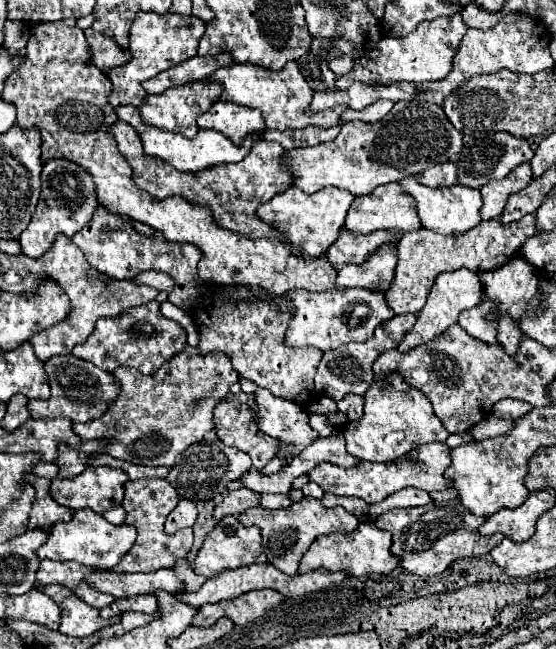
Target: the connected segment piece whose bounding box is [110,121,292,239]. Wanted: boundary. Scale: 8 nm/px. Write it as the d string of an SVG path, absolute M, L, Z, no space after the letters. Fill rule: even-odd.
M122 121L114 123L110 127L110 133L118 141L120 153L130 163L130 167L134 171L136 185L140 189L148 191L152 197L166 199L170 195L182 195L190 203L210 207L214 211L214 219L218 221L218 225L238 233L246 239L258 239L258 237L282 239L282 235L278 235L278 231L274 231L266 223L260 223L260 219L254 215L254 211L262 203L270 201L274 195L292 187L292 175L290 175L290 169L286 167L286 161L284 161L286 149L280 143L268 143L264 139L256 141L252 145L250 153L242 161L232 163L232 165L216 165L212 169L206 169L206 171L200 171L198 175L194 175L194 173L176 171L174 167L164 163L162 159L148 157L144 153L140 135L128 123L122 123Z

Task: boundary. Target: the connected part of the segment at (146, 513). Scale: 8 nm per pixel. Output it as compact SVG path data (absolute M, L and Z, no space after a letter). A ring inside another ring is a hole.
M140 479L126 483L126 495L122 499L122 507L126 511L126 525L136 527L138 535L132 549L126 553L118 565L111 571L116 573L150 573L158 569L172 569L178 559L186 559L192 549L192 529L180 529L174 535L164 533L164 523L168 513L178 505L178 493L166 479Z

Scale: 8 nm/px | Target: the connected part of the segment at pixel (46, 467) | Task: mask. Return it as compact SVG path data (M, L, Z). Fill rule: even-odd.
M39 461L34 466L31 473L39 477L46 477L49 479L53 479L54 477L57 478L58 471L59 471L58 466L54 465L53 463Z

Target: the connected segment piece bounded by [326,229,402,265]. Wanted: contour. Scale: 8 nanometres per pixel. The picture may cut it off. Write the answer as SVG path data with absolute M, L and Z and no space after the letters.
M340 229L340 237L328 247L326 259L334 265L346 265L346 263L364 263L370 253L378 251L378 247L386 243L398 245L402 235L390 235L390 231L374 231L370 235L358 235L354 237L350 231Z

